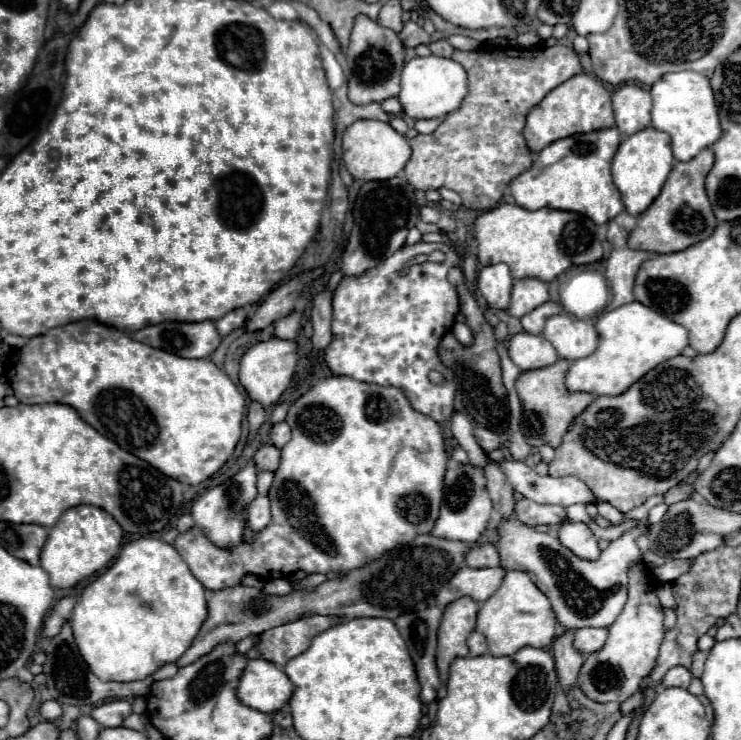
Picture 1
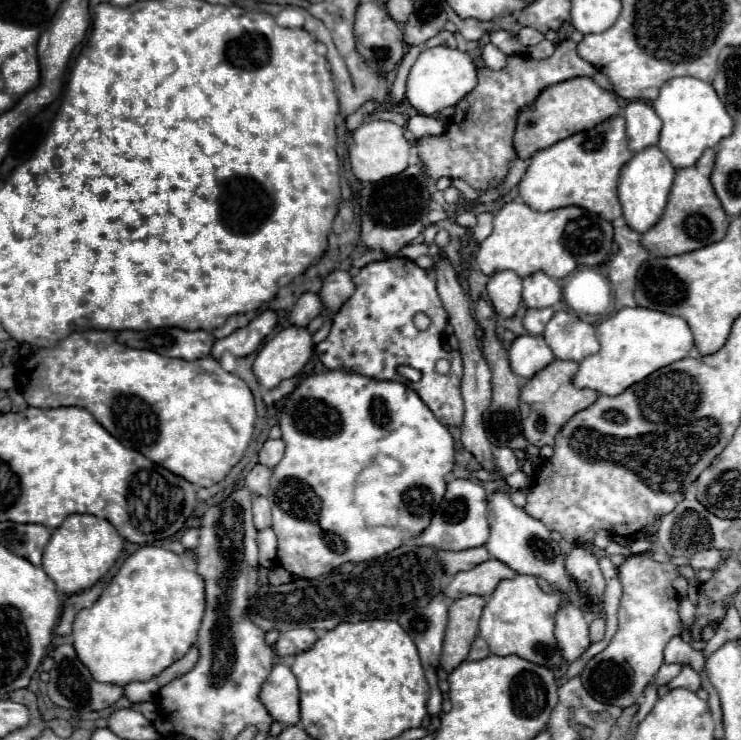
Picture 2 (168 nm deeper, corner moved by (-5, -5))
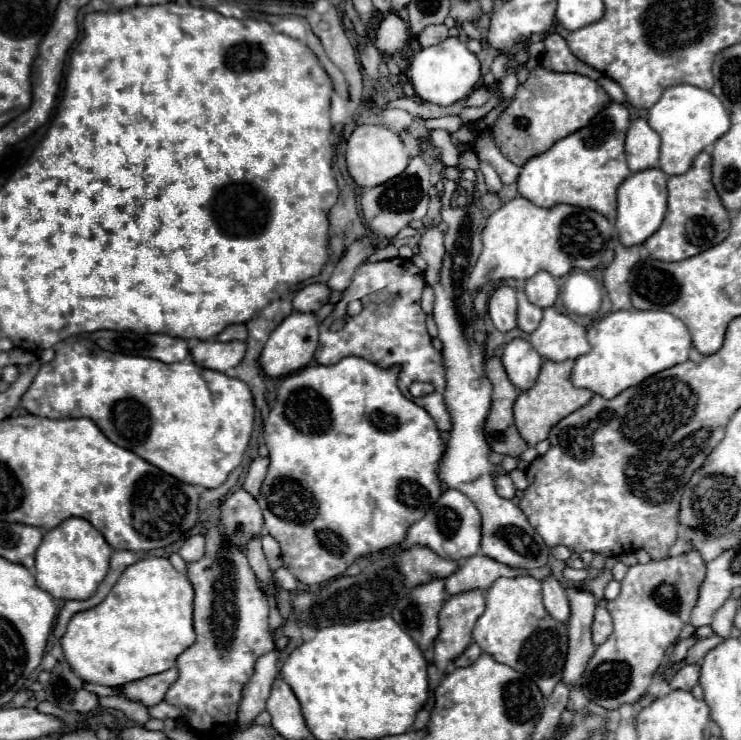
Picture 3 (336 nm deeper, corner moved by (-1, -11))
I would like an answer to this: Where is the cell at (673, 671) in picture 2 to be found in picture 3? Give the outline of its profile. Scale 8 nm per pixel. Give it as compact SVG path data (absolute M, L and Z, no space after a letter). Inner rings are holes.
M713 634L713 636L709 636L709 638L705 638L705 640L699 640L699 642L695 642L695 646L693 648L689 648L689 652L687 652L687 658L685 658L685 664L697 664L711 648L715 648L717 644L721 642L721 638L717 636L717 634Z

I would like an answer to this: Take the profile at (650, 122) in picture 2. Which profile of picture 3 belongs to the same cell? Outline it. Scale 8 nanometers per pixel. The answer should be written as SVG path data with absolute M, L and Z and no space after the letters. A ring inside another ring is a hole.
M635 118L629 124L625 138L625 154L631 172L655 168L659 160L659 134L645 118Z

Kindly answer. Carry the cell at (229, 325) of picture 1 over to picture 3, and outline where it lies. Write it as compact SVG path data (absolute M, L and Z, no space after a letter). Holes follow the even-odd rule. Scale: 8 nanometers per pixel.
M233 324L233 326L227 326L215 340L219 340L219 342L247 340L247 328L245 328L245 324Z

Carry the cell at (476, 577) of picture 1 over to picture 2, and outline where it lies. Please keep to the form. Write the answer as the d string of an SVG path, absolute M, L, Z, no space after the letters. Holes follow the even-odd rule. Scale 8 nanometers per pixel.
M489 558L471 570L457 572L453 576L453 580L449 582L449 586L445 588L445 596L451 600L463 598L467 594L489 596L489 594L493 594L495 586L503 578L515 578L515 576L517 576L517 572L511 570L507 564L503 564L501 560Z

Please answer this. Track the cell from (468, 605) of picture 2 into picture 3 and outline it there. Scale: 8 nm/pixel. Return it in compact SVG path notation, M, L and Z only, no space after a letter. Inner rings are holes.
M481 590L463 592L451 596L439 614L441 632L433 644L435 666L439 672L445 672L455 658L471 644L471 630L477 618L483 614L485 596Z

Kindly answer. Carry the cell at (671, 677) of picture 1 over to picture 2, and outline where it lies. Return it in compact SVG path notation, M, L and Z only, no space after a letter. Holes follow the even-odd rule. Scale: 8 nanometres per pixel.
M685 666L685 668L681 670L681 674L669 682L669 688L687 688L687 690L697 692L697 690L701 688L699 674L697 674L691 666Z

